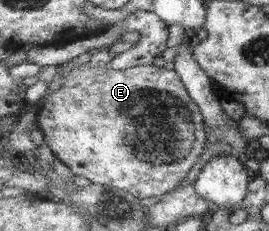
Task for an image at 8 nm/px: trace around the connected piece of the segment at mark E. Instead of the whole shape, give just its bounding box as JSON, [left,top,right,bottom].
[31,63,209,201]

